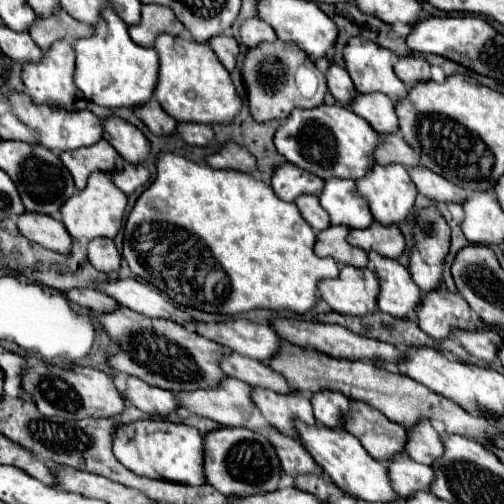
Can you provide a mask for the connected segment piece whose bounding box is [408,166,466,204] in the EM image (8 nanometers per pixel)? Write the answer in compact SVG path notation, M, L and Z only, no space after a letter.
M414 166L408 168L408 174L412 178L412 182L416 184L418 192L426 198L430 198L432 202L464 202L464 190L460 190L460 186L452 186L452 182L446 182L444 178L440 178L438 174L432 174L432 170L424 168L424 166Z

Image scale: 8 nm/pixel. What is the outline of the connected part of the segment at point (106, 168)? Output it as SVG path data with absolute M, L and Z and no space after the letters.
M96 142L96 146L84 146L80 150L66 150L60 154L60 160L70 170L78 190L86 186L86 180L92 172L116 172L122 168L122 158L108 142Z

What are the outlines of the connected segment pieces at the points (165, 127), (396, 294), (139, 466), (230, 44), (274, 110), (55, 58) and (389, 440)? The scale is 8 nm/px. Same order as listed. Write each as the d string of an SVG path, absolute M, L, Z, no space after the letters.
M152 98L152 102L148 102L148 106L144 106L144 110L134 110L134 114L148 126L150 132L154 134L174 134L176 132L176 122L172 116L168 116L162 106L158 106L158 102Z
M368 254L376 278L380 278L380 300L378 308L396 318L408 318L420 304L422 292L414 284L410 272L390 258L380 258L380 254Z
M136 420L130 424L118 424L112 434L112 452L128 470L138 476L162 476L164 480L190 486L200 486L206 482L202 446L202 434L196 428L166 420Z
M220 34L216 38L210 38L208 40L208 46L216 52L216 56L220 58L220 62L232 70L236 66L236 58L240 54L240 48L238 48L238 42L232 38L232 36L226 36L226 34Z
M260 42L260 46L254 46L252 50L246 52L244 62L242 62L242 78L244 86L248 92L248 108L250 114L256 122L268 122L268 120L278 120L290 116L294 108L316 108L324 102L326 94L326 78L324 74L318 74L318 90L312 98L304 98L298 90L296 84L296 68L298 66L308 66L310 70L318 70L310 58L300 50L298 46L288 46L286 42Z
M56 40L40 58L40 62L28 62L22 70L22 82L28 94L38 104L54 104L66 110L82 108L86 100L80 96L74 84L74 48L68 40Z
M350 400L350 410L344 418L344 430L356 436L364 450L380 462L404 452L404 428L396 422L390 422L382 412L374 410L366 402Z

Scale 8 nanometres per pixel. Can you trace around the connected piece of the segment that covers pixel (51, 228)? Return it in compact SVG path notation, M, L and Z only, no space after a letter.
M20 214L18 220L18 230L30 240L38 242L44 248L56 250L60 254L68 254L72 246L72 236L64 230L64 224L52 216L46 214Z

